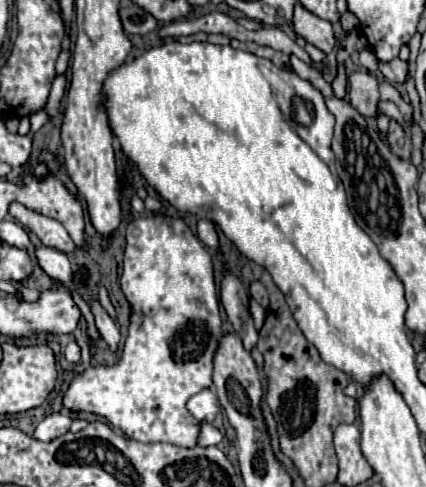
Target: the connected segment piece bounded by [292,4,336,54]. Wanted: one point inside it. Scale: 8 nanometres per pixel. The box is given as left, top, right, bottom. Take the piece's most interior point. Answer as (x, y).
(313, 29)

